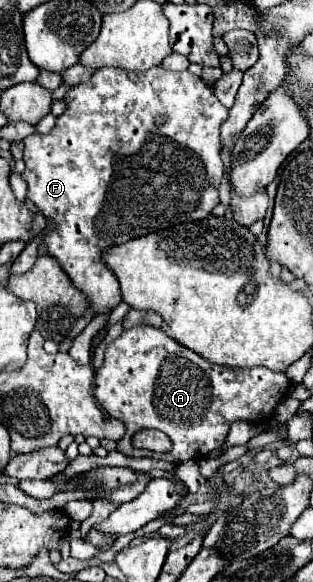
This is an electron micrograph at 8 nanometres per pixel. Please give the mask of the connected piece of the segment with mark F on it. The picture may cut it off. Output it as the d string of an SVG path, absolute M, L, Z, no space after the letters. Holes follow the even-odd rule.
M156 65L152 69L148 69L146 73L126 73L122 69L98 69L90 81L80 83L76 87L72 87L66 95L64 95L64 103L66 103L66 111L56 119L56 125L50 133L42 135L42 133L32 133L30 137L24 139L24 163L26 169L22 173L22 179L28 185L28 199L40 209L40 213L50 219L56 227L52 231L46 231L42 237L42 243L48 247L48 255L52 255L60 267L68 273L70 281L78 287L84 289L84 293L88 293L88 301L92 301L92 309L96 309L96 315L112 311L114 307L118 307L118 303L122 301L120 297L120 287L118 287L118 279L116 275L102 263L100 259L100 251L112 247L112 245L120 245L126 243L134 237L142 237L154 231L160 231L164 227L172 227L178 223L186 223L186 221L200 221L204 217L210 215L210 211L218 205L218 187L220 187L220 179L224 175L224 165L220 159L220 123L226 121L228 117L228 109L216 99L212 87L208 87L200 77L182 71L182 73L172 73L166 71L162 65ZM164 115L166 123L164 125L156 125L156 117Z

